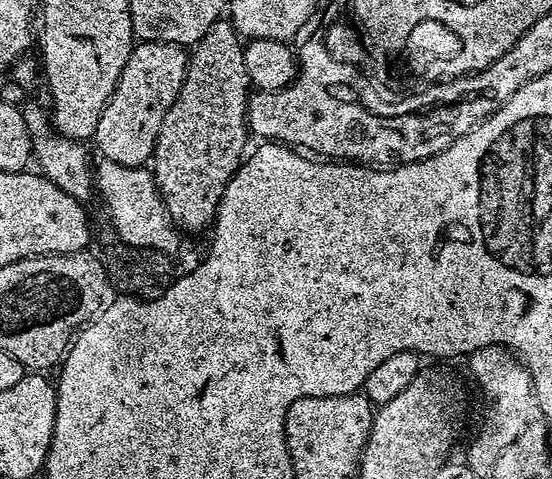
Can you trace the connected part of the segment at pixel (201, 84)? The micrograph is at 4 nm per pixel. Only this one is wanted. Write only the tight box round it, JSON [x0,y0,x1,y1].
[151,21,251,233]

